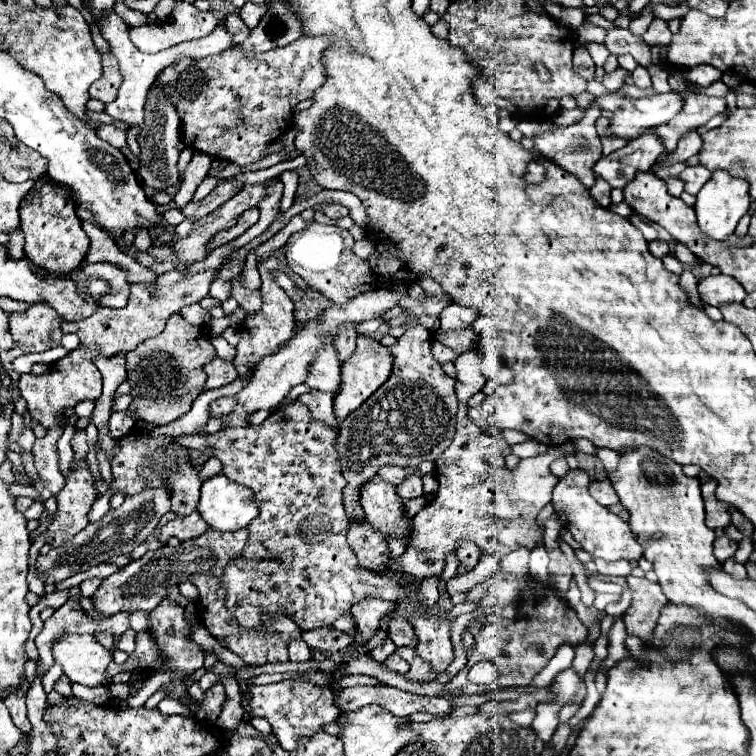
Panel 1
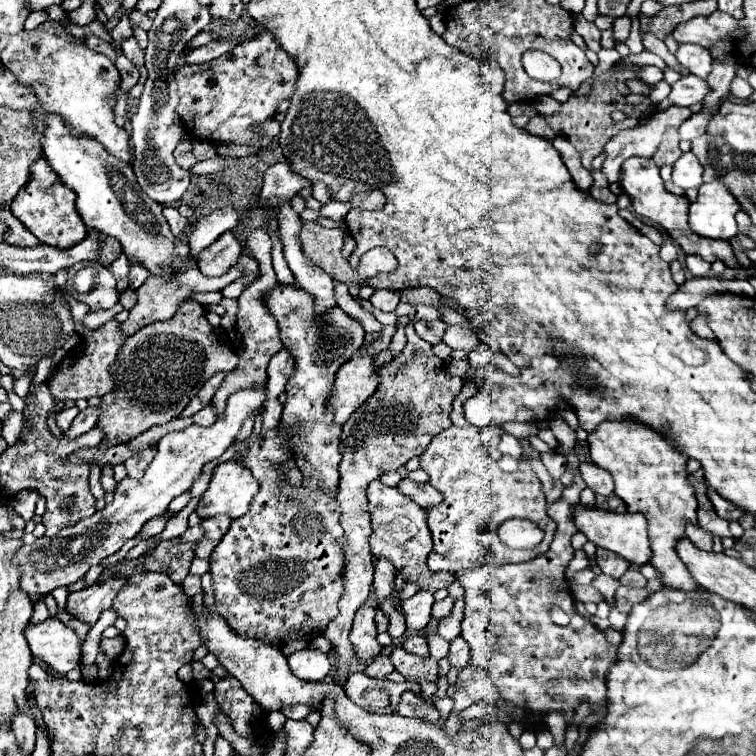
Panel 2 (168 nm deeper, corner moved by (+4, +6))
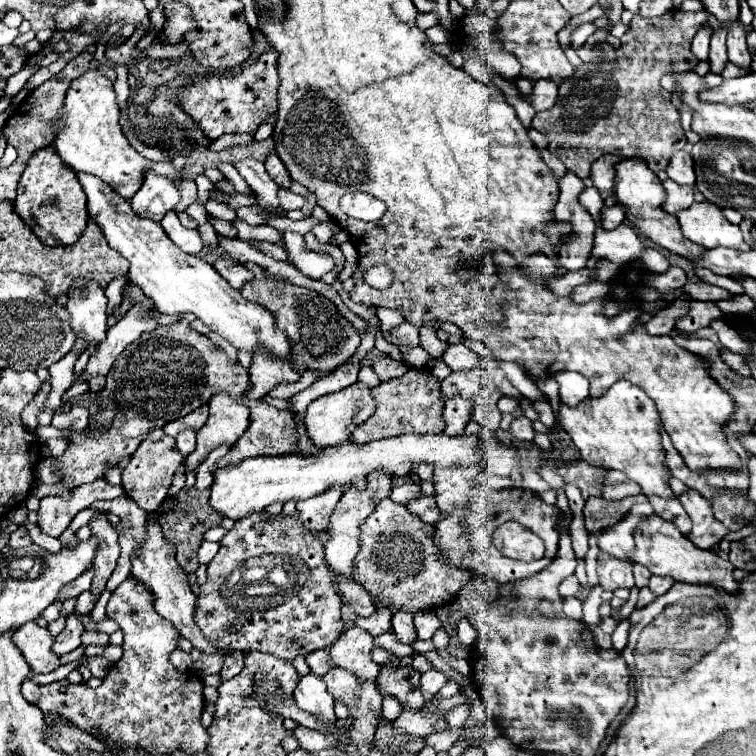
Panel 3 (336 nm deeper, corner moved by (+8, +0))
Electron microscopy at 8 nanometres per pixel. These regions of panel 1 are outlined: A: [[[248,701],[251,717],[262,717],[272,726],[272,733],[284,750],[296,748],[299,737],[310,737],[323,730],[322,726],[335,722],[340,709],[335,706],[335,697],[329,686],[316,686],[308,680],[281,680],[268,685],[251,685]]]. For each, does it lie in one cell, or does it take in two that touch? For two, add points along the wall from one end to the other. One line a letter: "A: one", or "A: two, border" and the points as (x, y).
A: one

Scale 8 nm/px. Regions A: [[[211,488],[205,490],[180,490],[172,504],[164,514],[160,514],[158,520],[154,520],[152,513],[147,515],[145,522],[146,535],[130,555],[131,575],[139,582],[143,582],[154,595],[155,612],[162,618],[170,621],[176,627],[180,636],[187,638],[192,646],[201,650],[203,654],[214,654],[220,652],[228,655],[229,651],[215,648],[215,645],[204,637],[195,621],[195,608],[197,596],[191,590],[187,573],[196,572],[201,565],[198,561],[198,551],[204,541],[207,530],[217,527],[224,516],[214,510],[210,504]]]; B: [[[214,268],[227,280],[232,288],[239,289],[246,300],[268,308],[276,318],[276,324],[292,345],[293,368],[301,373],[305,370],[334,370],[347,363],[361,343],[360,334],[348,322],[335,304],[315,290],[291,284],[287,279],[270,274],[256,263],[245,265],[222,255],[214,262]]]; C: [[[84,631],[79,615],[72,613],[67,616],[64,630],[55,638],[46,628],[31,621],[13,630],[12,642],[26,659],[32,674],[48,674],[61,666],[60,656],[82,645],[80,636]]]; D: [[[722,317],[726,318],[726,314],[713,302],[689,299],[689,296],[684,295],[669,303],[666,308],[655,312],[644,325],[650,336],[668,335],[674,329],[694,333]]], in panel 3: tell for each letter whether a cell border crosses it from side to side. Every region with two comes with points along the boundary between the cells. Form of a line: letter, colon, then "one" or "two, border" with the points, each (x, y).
A: two, border (158, 519), (163, 537), (175, 548), (175, 559), (186, 573)
B: two, border (245, 265), (254, 274), (254, 277), (252, 281), (239, 289)
C: two, border (54, 638), (51, 650), (59, 657)
D: two, border (689, 299), (686, 303), (686, 312), (675, 322), (675, 328)

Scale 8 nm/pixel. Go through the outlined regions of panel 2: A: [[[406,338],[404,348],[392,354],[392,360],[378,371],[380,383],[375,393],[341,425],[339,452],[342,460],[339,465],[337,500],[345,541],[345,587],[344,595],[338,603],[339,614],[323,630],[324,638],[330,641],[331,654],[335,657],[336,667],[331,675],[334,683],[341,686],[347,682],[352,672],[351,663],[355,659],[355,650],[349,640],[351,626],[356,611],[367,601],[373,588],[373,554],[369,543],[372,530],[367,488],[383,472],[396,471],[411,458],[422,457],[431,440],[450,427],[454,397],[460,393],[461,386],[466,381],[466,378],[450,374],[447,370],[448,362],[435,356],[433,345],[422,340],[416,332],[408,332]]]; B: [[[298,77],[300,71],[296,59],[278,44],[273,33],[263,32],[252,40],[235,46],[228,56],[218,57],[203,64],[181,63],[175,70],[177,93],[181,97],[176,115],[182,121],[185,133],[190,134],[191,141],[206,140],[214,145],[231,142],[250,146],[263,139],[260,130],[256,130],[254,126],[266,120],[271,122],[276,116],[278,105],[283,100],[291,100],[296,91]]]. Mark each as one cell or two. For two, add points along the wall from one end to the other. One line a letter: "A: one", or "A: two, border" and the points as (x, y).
A: one
B: one

